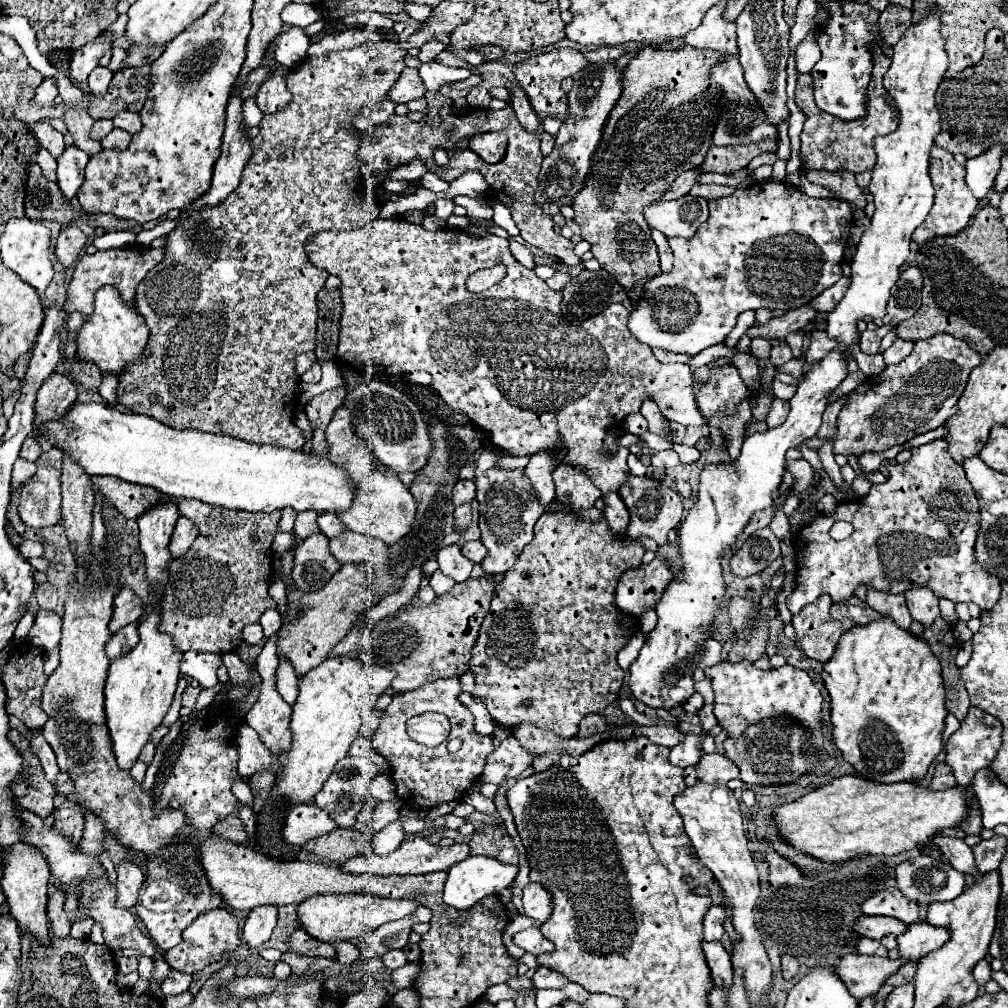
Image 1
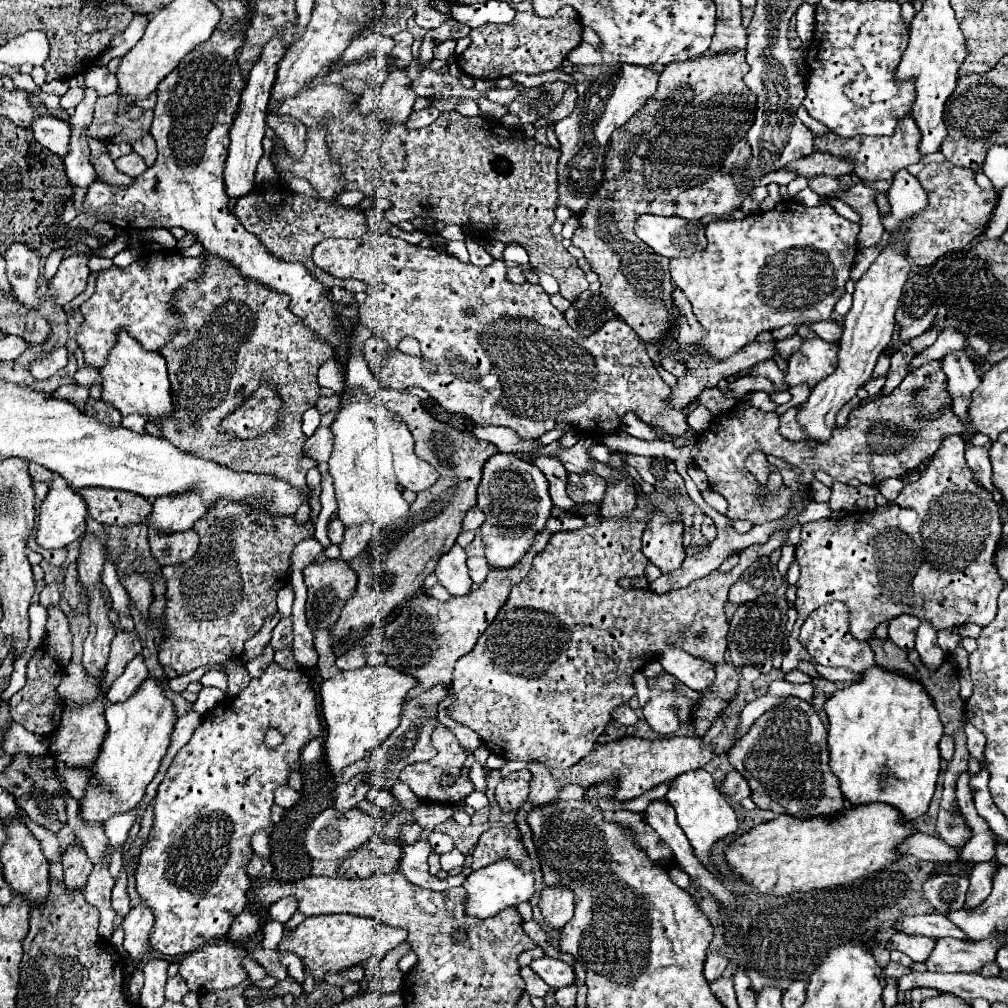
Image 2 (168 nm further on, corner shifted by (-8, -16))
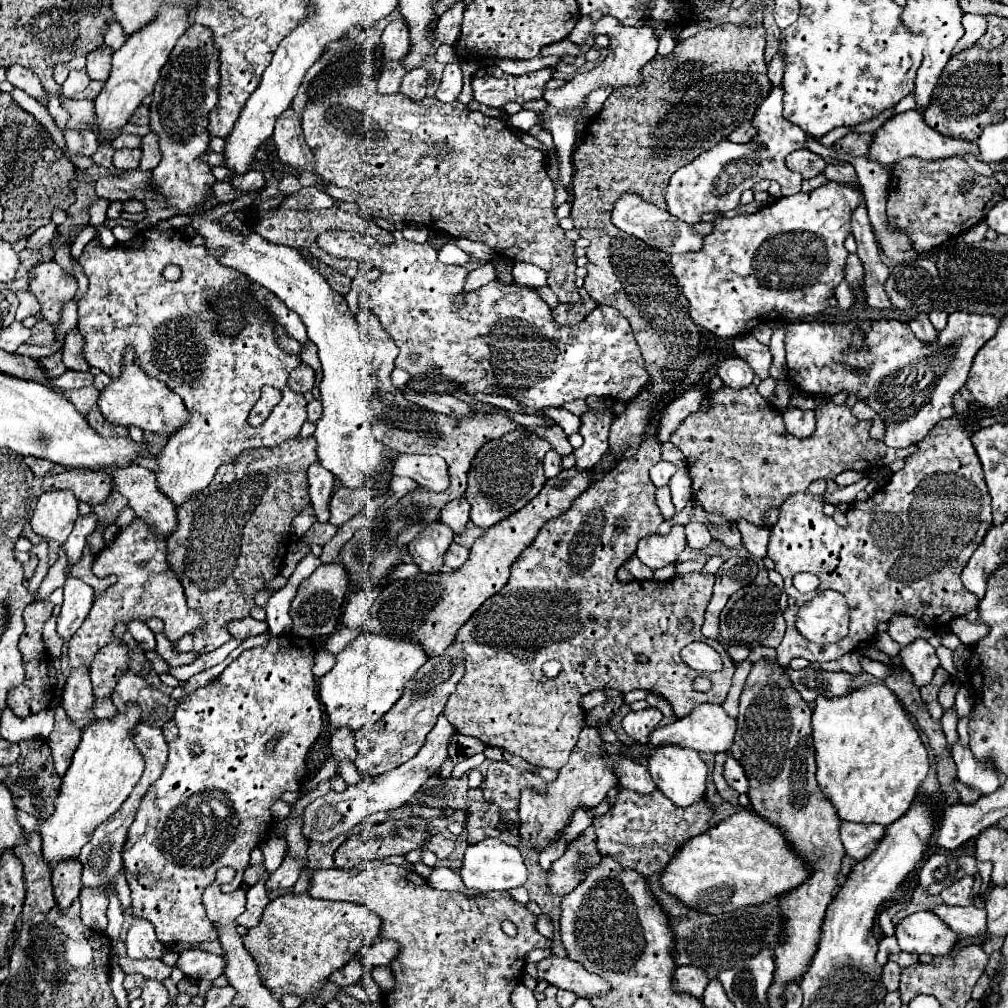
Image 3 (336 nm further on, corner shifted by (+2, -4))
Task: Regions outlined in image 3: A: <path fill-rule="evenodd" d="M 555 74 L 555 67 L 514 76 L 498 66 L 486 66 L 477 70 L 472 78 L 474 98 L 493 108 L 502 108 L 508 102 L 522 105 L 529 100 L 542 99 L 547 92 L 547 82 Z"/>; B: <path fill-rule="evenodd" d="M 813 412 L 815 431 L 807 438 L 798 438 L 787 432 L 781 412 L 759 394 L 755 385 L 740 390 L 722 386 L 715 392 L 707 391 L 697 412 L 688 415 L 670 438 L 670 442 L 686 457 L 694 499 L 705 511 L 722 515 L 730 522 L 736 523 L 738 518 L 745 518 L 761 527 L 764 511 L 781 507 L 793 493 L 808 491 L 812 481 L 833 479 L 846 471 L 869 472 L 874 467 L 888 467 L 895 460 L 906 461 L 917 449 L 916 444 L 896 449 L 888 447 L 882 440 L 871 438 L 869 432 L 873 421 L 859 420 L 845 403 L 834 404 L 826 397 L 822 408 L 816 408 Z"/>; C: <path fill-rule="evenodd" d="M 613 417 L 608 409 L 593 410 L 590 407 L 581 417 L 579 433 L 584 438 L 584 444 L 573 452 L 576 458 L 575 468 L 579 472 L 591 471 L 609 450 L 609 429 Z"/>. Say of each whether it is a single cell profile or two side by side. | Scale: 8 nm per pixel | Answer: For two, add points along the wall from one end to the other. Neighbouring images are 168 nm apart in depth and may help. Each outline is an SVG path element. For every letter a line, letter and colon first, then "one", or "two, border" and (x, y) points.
A: one
B: one
C: one

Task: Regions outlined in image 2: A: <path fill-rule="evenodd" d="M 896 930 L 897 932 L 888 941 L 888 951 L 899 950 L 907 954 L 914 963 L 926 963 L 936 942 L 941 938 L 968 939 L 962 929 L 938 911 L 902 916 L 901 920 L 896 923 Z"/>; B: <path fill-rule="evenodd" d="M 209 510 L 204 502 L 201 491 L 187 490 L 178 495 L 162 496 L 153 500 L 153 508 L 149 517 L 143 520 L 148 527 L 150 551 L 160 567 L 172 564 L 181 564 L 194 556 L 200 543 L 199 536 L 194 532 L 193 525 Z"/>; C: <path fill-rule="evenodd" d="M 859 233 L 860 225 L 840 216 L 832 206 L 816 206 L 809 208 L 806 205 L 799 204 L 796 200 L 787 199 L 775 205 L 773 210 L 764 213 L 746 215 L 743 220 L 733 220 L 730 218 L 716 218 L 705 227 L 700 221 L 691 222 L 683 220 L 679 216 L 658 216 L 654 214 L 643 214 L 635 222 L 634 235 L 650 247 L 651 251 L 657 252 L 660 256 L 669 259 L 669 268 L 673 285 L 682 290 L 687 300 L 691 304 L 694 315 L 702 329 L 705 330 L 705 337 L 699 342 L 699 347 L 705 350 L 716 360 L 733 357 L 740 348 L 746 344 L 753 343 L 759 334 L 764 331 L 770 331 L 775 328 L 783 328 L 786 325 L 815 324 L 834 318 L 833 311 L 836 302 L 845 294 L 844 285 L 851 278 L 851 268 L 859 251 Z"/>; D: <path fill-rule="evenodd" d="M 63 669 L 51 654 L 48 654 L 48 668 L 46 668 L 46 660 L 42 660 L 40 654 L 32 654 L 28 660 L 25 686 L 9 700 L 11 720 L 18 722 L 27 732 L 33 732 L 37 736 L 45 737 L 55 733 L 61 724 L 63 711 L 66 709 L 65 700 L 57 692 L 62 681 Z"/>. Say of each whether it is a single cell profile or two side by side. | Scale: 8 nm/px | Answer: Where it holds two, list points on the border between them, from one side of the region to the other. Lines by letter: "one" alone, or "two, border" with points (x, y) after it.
A: two, border (897, 931), (927, 935), (937, 940)
B: two, border (149, 516), (149, 523), (154, 528), (160, 530), (183, 531), (188, 528), (192, 529)
C: two, border (706, 227), (704, 230), (706, 245), (701, 250), (694, 251), (688, 256), (669, 259)
D: one

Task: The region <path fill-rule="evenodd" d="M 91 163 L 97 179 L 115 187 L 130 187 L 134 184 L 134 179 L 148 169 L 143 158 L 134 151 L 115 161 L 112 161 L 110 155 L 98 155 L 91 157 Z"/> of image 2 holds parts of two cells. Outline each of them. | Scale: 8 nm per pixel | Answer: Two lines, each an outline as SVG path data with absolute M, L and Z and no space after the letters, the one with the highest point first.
M130 152L126 156L122 156L122 158L118 158L118 160L114 161L116 168L118 168L119 172L126 174L127 176L131 176L131 178L135 178L137 176L141 176L148 169L148 165L145 164L143 158L136 154L136 152Z
M104 154L94 158L91 157L91 163L97 174L97 179L101 180L101 182L106 182L106 184L115 187L130 187L130 185L134 184L135 178L119 172L110 155Z

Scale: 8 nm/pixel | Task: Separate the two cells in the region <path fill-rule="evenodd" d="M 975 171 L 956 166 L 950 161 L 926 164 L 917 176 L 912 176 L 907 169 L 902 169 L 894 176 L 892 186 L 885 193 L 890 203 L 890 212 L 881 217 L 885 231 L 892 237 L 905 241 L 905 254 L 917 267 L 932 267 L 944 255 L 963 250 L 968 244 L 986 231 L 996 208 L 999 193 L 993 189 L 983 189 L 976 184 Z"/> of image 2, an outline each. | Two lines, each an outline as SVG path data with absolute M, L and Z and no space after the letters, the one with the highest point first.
M950 161L926 164L916 178L927 195L927 206L901 224L899 240L905 241L905 254L917 267L932 267L944 255L963 250L986 231L996 208L999 193L976 184L975 171Z
M907 169L898 171L891 180L892 186L885 193L891 209L887 216L881 217L881 221L885 231L895 239L900 236L901 224L926 208L927 195L918 183L918 178L912 176Z

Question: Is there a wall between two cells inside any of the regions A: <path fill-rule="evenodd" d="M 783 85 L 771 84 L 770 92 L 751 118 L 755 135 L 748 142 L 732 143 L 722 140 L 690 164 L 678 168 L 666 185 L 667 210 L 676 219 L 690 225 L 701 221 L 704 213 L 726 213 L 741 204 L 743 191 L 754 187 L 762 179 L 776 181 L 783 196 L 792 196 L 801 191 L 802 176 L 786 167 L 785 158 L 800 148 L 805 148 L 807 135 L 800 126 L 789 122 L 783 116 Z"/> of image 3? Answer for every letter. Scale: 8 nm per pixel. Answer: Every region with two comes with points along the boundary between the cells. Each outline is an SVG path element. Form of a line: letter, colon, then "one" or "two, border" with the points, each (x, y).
A: one

